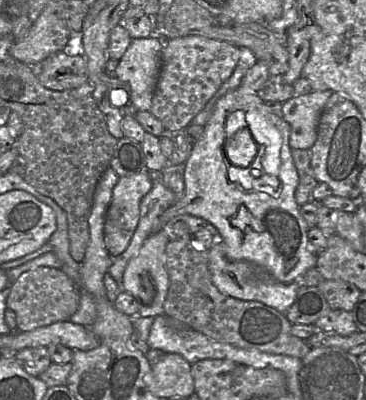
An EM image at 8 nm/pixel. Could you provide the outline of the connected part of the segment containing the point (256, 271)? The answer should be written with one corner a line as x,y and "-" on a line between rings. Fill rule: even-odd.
220,239
207,250
209,272
213,284
224,295
245,301
259,301
285,313
293,304
298,290
298,281
282,283
276,280
264,267
246,260
230,260
225,252
225,244

